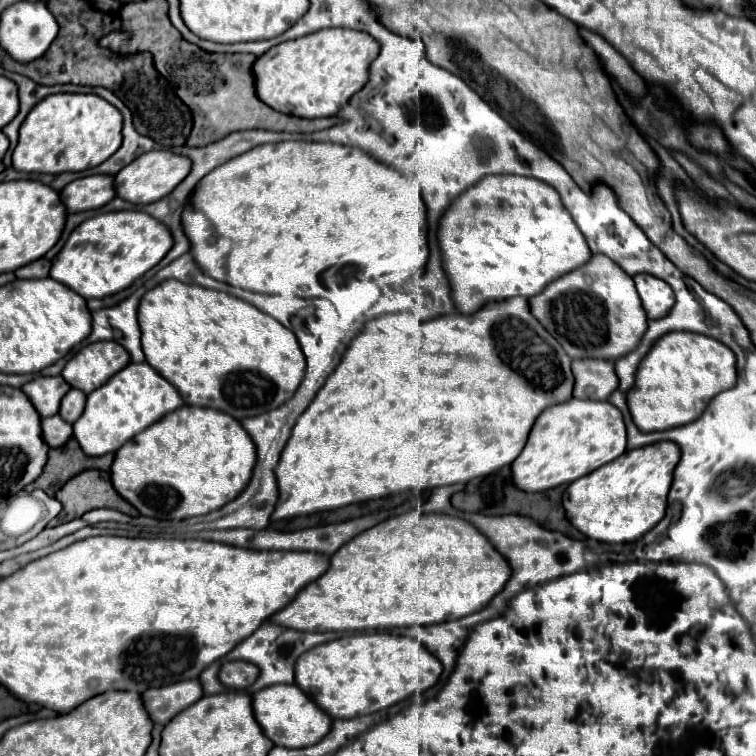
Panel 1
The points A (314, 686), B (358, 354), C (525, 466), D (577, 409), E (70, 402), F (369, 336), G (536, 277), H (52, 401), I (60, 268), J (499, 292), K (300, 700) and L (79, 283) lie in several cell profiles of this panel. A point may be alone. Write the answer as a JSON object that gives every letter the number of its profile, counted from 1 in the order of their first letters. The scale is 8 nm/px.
{"A":1,"B":2,"C":3,"D":3,"E":4,"F":2,"G":5,"H":6,"I":7,"J":5,"K":8,"L":7}

